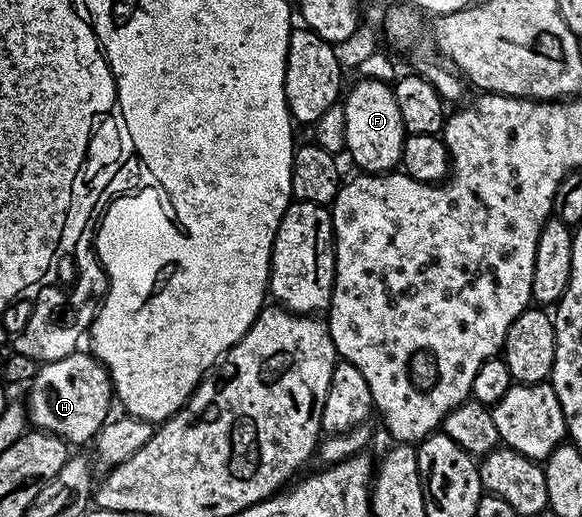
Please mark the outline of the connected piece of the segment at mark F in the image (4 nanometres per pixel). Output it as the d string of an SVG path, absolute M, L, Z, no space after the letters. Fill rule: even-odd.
M360 78L346 88L342 96L343 112L345 113L345 133L343 142L346 154L351 154L353 162L359 166L358 170L363 173L391 173L400 166L403 158L403 141L405 132L401 121L401 109L397 106L394 86L390 83L382 83L376 79Z

